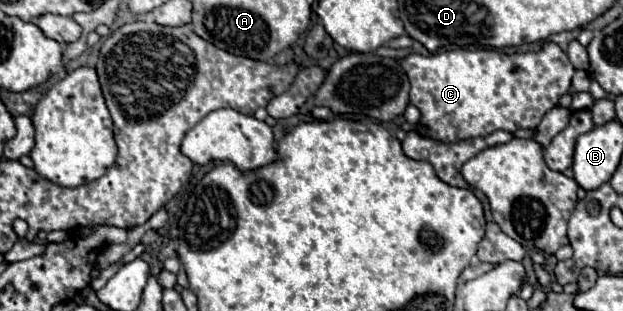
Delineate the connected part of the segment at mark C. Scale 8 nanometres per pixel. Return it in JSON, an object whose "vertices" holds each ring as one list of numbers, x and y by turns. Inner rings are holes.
{"vertices":[[547,41,539,51,511,55,499,53,496,49,467,51,464,48,442,48,429,55,411,53,403,59,401,67,411,81,411,103,421,111,421,123,429,127,427,137,443,143,483,137,497,129,509,133,515,133,517,129,535,129,541,123,543,115,551,111,559,103,561,95,569,91,571,77,575,73,573,65,567,59,567,53,551,41]]}

